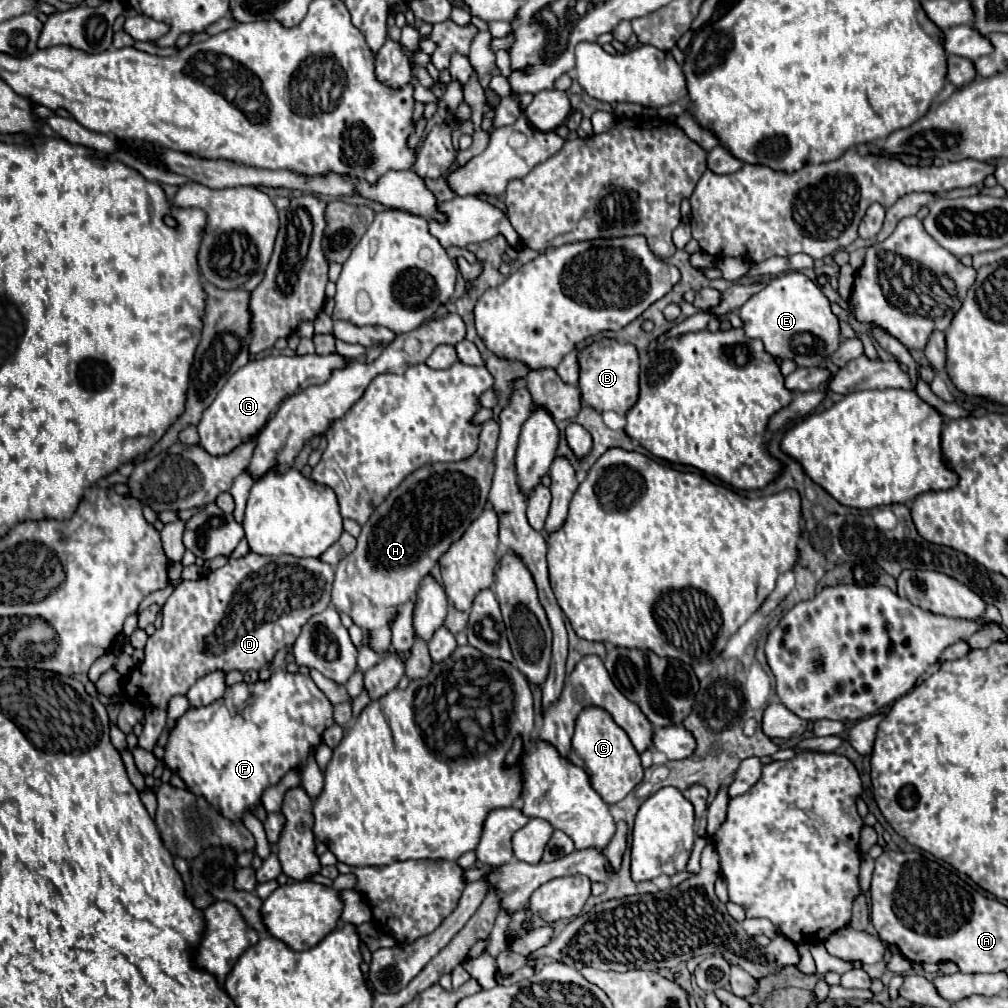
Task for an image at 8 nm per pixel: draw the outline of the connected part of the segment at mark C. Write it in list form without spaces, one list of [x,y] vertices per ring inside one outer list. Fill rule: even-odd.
[[[591,706],[591,708],[585,708],[577,716],[573,746],[571,746],[571,752],[569,752],[567,758],[587,772],[593,790],[607,804],[621,802],[643,780],[643,766],[641,766],[639,754],[633,748],[629,736],[601,708]]]

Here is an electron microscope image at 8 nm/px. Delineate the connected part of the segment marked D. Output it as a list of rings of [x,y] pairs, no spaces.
[[[249,552],[245,558],[229,558],[229,562],[215,570],[215,572],[209,572],[205,576],[201,576],[197,582],[191,582],[191,580],[183,580],[175,590],[173,594],[167,598],[167,602],[163,604],[163,626],[161,630],[157,630],[153,636],[149,636],[147,640],[147,646],[145,646],[145,660],[143,664],[139,664],[137,668],[133,668],[133,672],[129,674],[129,678],[125,680],[125,694],[131,702],[137,702],[141,706],[157,706],[157,708],[167,708],[167,702],[171,696],[175,694],[187,694],[187,690],[195,684],[195,680],[199,680],[205,672],[213,672],[213,670],[223,670],[223,672],[229,672],[229,670],[241,670],[241,672],[247,672],[247,670],[259,670],[263,666],[263,662],[267,660],[273,660],[273,656],[283,649],[283,646],[287,644],[293,644],[297,640],[297,636],[301,634],[301,628],[303,624],[315,616],[315,614],[321,614],[329,604],[331,604],[331,584],[333,584],[333,568],[319,560],[319,558],[295,558],[295,556],[261,556],[261,554],[255,554],[255,552]]]

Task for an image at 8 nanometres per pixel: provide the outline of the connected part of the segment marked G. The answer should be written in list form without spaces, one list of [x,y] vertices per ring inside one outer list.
[[[329,354],[329,356],[267,356],[259,360],[249,360],[245,366],[241,366],[221,388],[213,404],[205,410],[205,416],[199,422],[199,436],[201,436],[201,446],[213,454],[221,456],[225,452],[231,452],[245,440],[255,438],[261,428],[277,414],[279,406],[303,392],[307,386],[313,384],[323,384],[335,368],[343,368],[347,360],[339,354]]]

